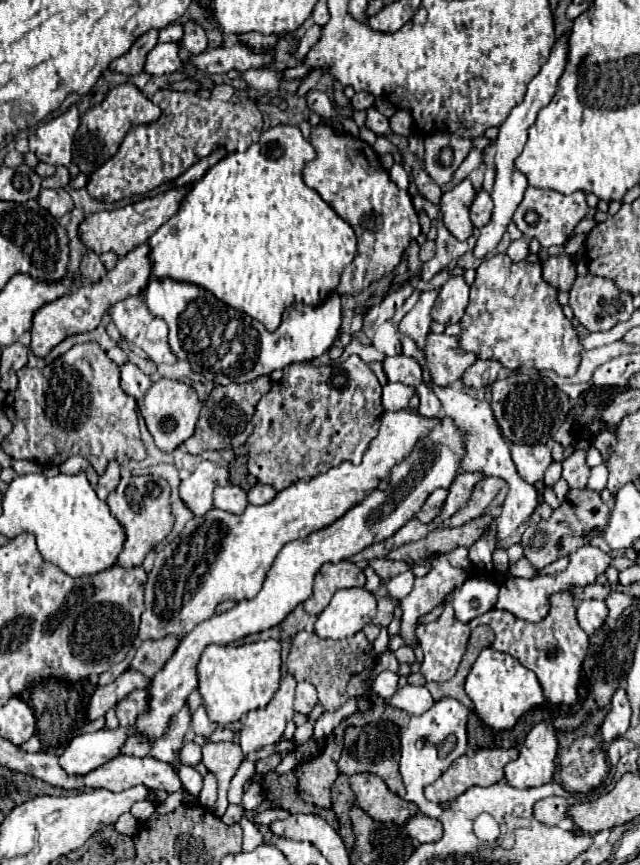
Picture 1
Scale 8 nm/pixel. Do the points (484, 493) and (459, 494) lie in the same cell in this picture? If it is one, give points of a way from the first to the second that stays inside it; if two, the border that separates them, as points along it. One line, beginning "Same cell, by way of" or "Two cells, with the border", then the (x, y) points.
Two cells, with the border (443, 524), (445, 520), (450, 519), (454, 513), (461, 511), (469, 503), (477, 484), (482, 482), (482, 479), (485, 477)

